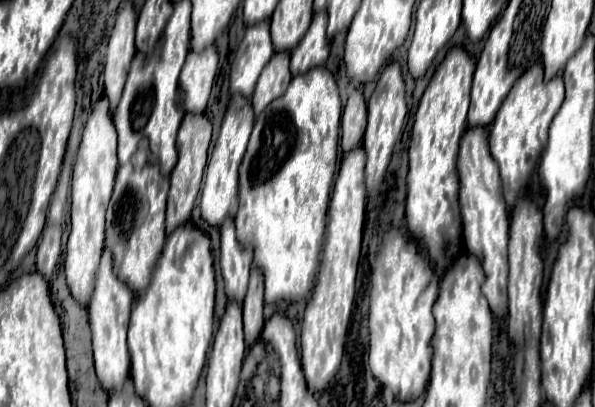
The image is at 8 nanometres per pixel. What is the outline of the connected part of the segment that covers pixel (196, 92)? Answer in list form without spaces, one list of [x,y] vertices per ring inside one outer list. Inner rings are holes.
[[[206,47],[196,53],[190,51],[180,73],[180,89],[184,91],[182,109],[190,113],[204,113],[214,75],[218,69],[218,51],[216,47]]]

